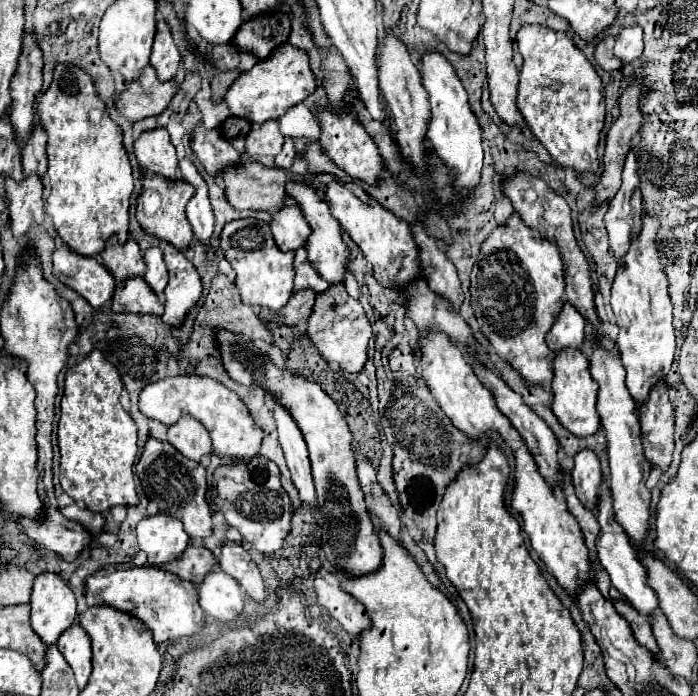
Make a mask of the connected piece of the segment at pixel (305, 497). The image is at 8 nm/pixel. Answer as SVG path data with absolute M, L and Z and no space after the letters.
M272 400L272 402L274 402L274 420L276 420L276 428L278 428L278 442L284 450L284 456L286 456L286 462L288 462L288 468L292 474L292 482L300 492L300 500L314 510L316 508L316 490L314 490L314 482L312 482L308 448L306 448L304 436L302 436L298 424L294 424L294 418L290 416L290 412L286 412L286 408L282 408L276 400Z

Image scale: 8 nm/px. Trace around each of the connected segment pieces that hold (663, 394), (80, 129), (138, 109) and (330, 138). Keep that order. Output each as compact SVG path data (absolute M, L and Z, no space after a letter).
M658 384L646 404L640 406L644 456L662 472L668 470L674 452L674 408L666 384Z
M58 64L54 70L54 80L50 88L38 98L38 118L48 134L46 154L48 154L48 172L52 194L46 196L46 214L52 218L54 230L60 240L80 256L98 256L110 236L118 236L124 244L128 240L128 208L130 194L134 190L132 168L122 146L122 132L110 120L104 102L96 94L92 78L76 68L74 64Z
M146 66L138 80L126 84L122 92L114 94L114 106L130 122L140 122L150 116L158 116L176 94L176 82L160 82L154 68Z
M318 110L318 114L320 114L320 130L322 130L320 146L324 148L324 152L352 178L362 180L370 186L378 186L378 180L382 178L382 172L386 170L386 166L382 156L378 154L378 146L374 144L370 134L364 130L364 126L358 124L352 114L336 116L330 110Z

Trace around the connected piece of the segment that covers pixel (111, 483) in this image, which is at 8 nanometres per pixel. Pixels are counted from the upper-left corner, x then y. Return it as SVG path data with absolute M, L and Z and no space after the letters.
M98 350L70 368L64 380L58 420L60 484L74 502L84 502L92 512L138 504L132 472L136 460L136 424L118 400L122 388L118 370Z

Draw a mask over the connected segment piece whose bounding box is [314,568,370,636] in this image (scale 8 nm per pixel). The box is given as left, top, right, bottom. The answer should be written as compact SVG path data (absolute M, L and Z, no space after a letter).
M322 568L316 574L314 584L316 584L316 594L320 600L320 606L330 610L332 618L338 620L348 634L360 636L370 626L370 616L366 614L362 604L356 602L350 594L346 594L342 590L338 578L332 572Z

